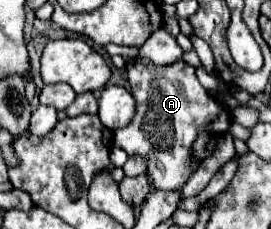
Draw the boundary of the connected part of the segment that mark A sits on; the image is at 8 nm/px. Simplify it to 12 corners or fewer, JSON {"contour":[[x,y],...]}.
{"contour":[[137,56],[127,76],[137,106],[113,146],[149,160],[157,190],[197,168],[201,130],[227,132],[229,112],[183,60]]}

